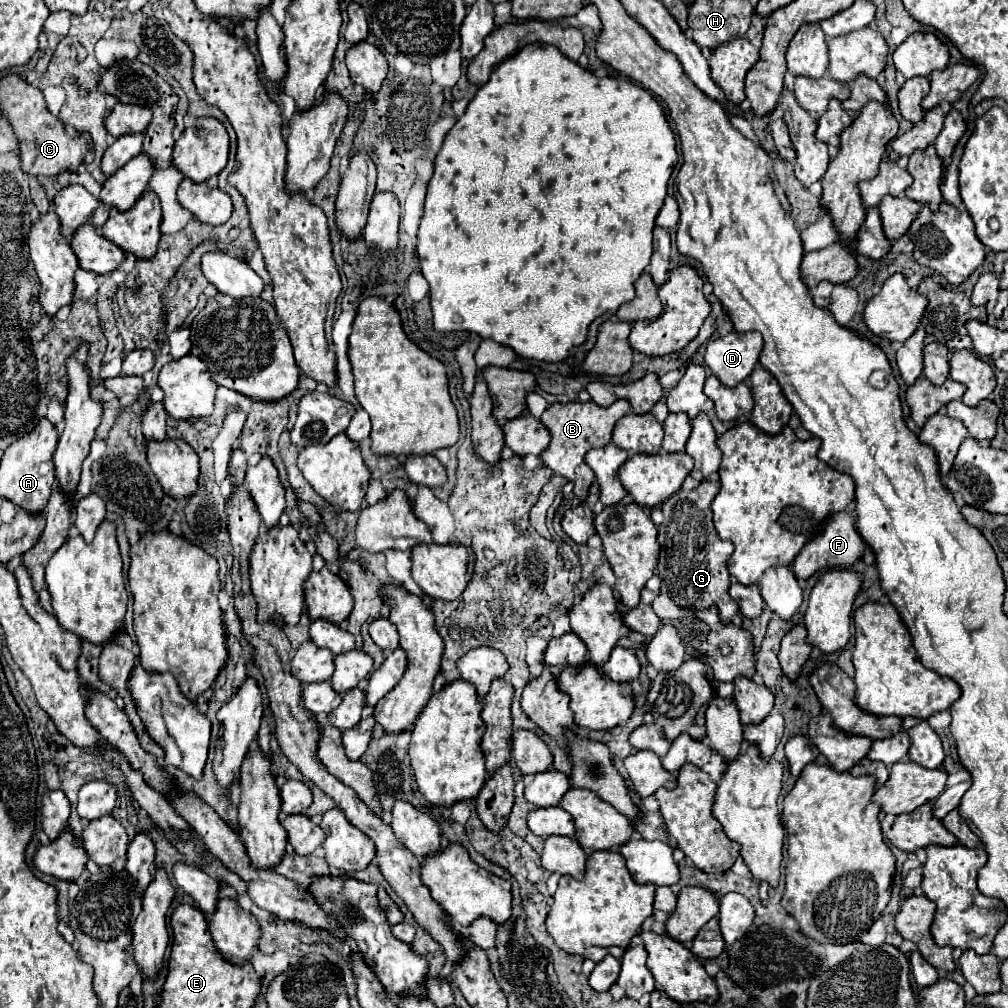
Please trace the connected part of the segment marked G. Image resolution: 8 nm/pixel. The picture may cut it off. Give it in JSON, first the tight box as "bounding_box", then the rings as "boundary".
{"bounding_box":[658,480,738,624],"boundary":[[[712,480],[700,482],[698,488],[690,492],[676,492],[662,504],[664,522],[658,526],[660,542],[660,560],[658,576],[662,578],[660,590],[670,596],[670,600],[682,608],[710,608],[716,606],[720,620],[730,624],[738,614],[738,604],[730,598],[730,574],[726,560],[734,552],[734,546],[726,540],[720,540],[714,524],[710,504],[718,494],[720,484]]]}

